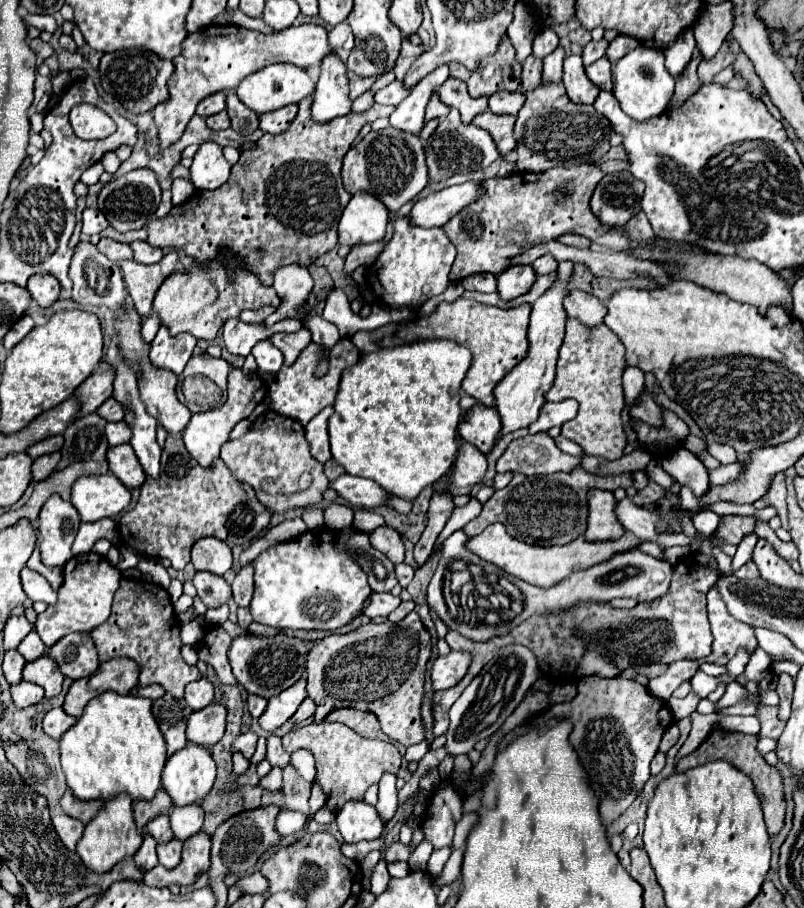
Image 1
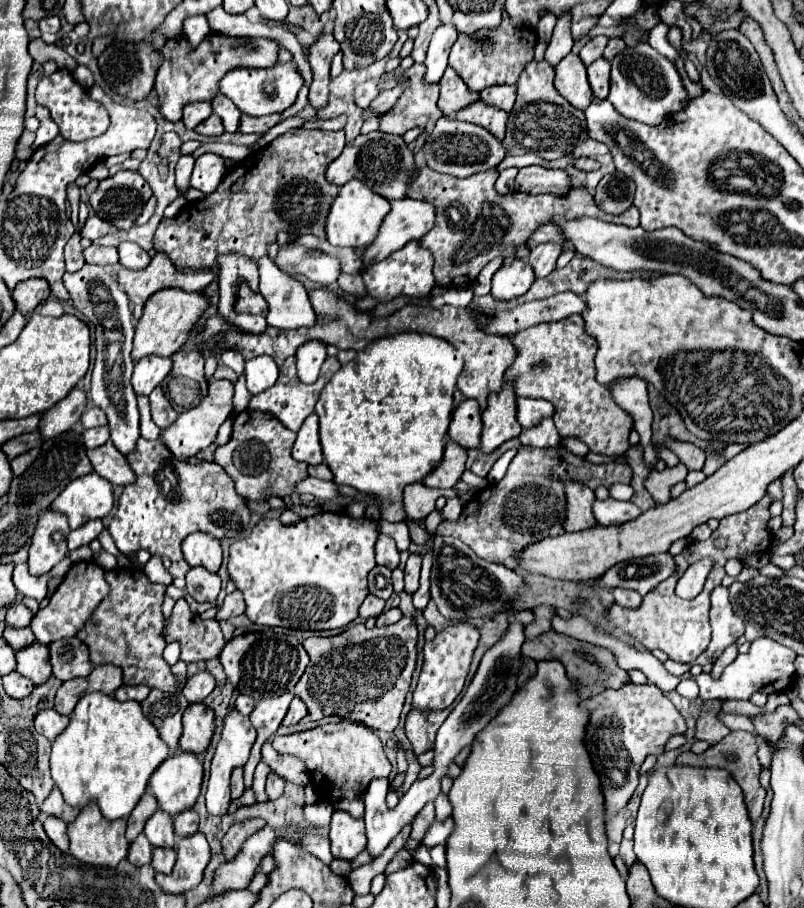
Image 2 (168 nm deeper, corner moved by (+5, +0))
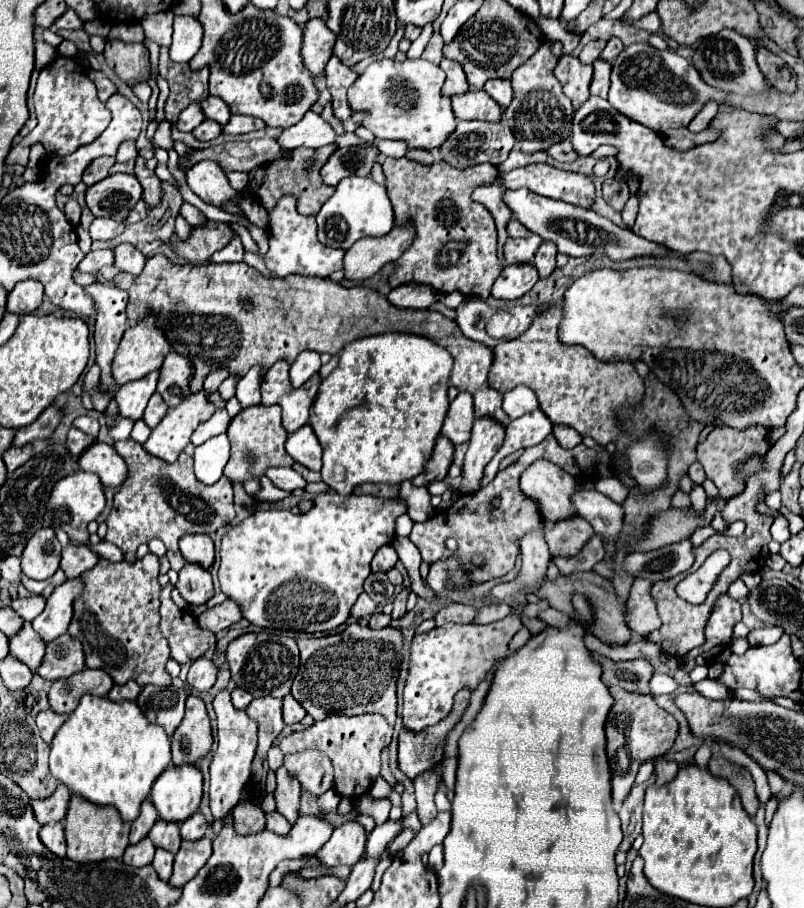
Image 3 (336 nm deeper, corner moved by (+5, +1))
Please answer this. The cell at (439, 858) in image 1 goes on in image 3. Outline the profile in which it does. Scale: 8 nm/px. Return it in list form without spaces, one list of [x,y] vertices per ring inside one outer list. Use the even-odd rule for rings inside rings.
[[[434,845],[434,847],[432,847],[428,867],[430,867],[432,871],[440,871],[440,869],[442,869],[442,845]]]

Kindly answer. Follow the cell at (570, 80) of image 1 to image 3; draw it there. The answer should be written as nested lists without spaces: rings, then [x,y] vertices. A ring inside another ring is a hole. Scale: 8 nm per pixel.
[[[562,55],[558,59],[554,75],[562,83],[564,93],[570,97],[570,101],[576,109],[590,97],[588,85],[590,85],[590,79],[592,79],[592,65],[580,63],[578,57]]]

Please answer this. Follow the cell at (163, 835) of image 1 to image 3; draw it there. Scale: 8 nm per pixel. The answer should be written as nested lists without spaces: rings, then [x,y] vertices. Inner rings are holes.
[[[158,819],[154,823],[154,827],[150,829],[148,837],[154,843],[154,847],[166,849],[170,853],[176,853],[178,847],[180,847],[180,841],[182,841],[180,833],[178,833],[178,825],[176,823],[166,823],[162,819]]]

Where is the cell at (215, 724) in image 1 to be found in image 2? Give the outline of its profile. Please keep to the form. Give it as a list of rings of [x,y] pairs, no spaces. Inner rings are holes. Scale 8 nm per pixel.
[[[202,702],[190,704],[182,718],[184,732],[180,736],[180,750],[192,754],[204,754],[214,734],[214,714]]]

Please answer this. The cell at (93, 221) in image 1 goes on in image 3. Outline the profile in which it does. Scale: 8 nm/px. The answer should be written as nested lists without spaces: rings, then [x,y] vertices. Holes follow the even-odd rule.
[[[94,219],[92,225],[90,225],[90,237],[100,239],[100,241],[114,239],[122,231],[124,231],[124,223],[114,221],[114,219]]]

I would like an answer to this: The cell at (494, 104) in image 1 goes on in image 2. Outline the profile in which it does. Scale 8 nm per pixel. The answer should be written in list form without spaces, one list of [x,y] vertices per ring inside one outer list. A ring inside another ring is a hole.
[[[502,84],[502,86],[490,86],[486,90],[480,92],[482,100],[490,106],[496,106],[500,110],[510,110],[514,106],[514,100],[516,100],[516,86],[508,86],[508,84]]]

